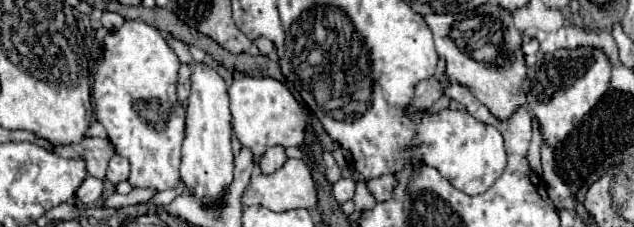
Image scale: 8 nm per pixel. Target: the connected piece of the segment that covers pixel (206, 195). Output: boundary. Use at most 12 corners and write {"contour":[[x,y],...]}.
{"contour":[[191,63],[181,179],[219,201],[233,179],[227,83]]}

